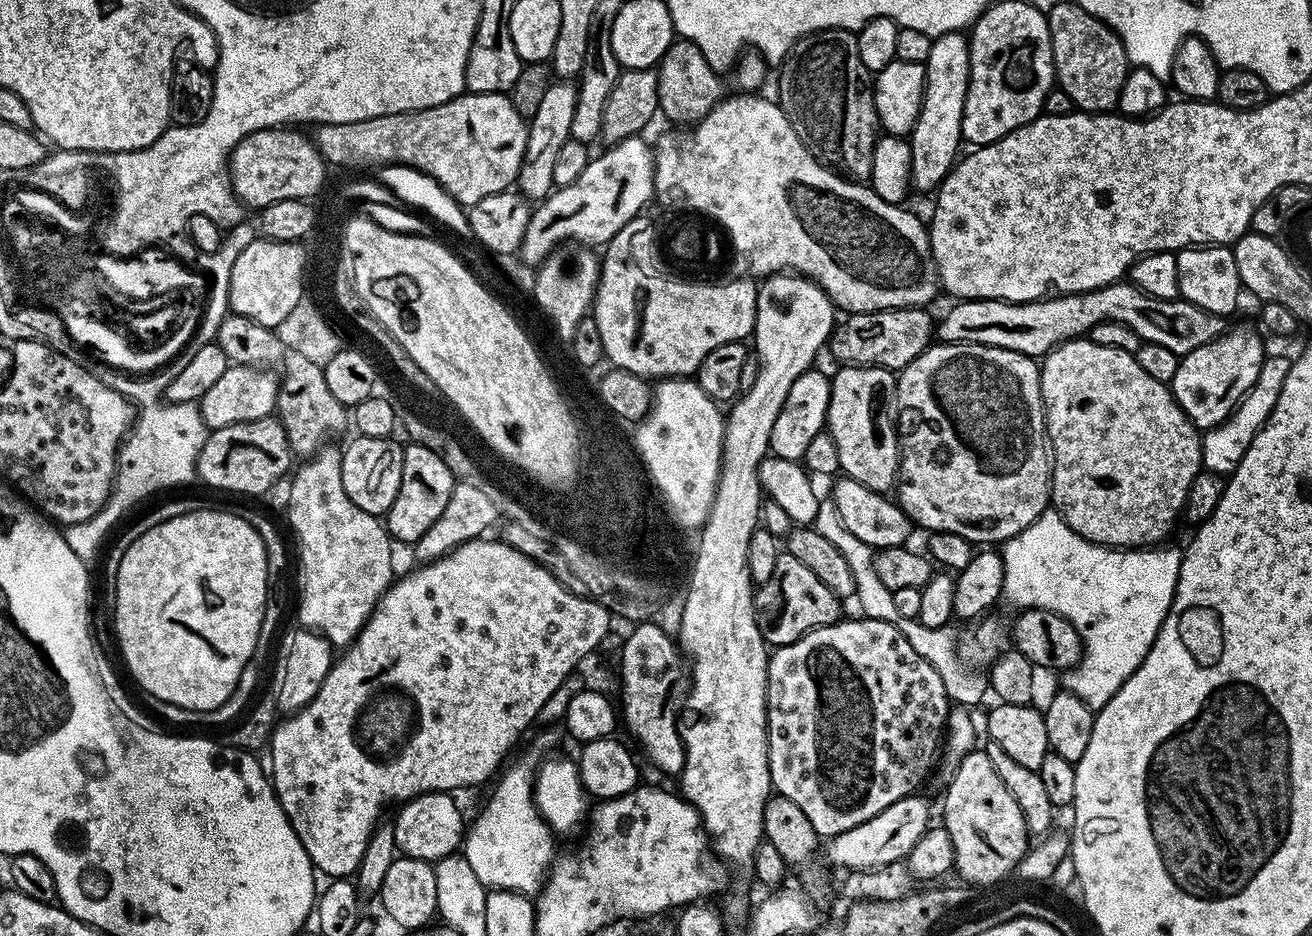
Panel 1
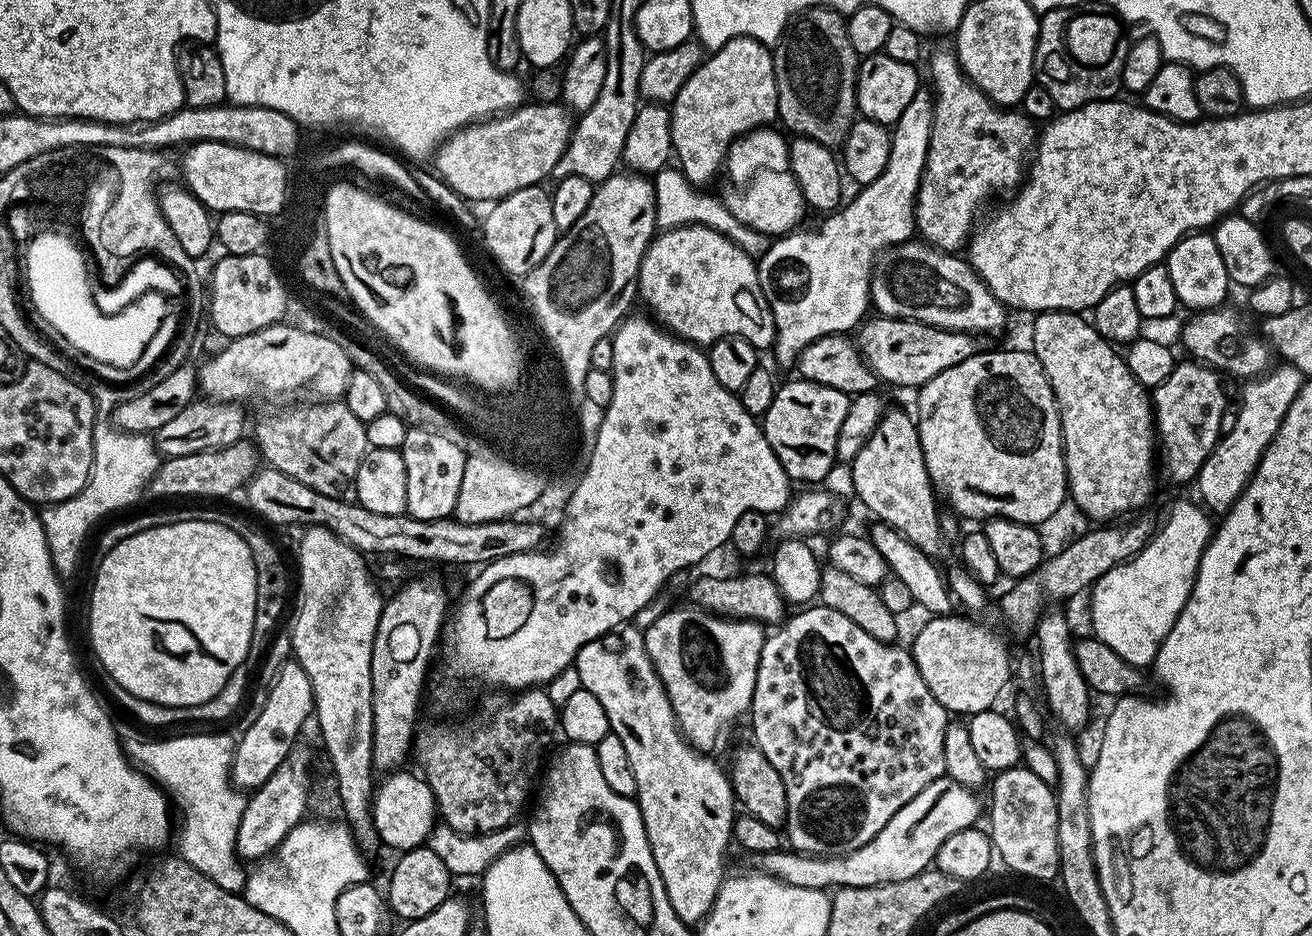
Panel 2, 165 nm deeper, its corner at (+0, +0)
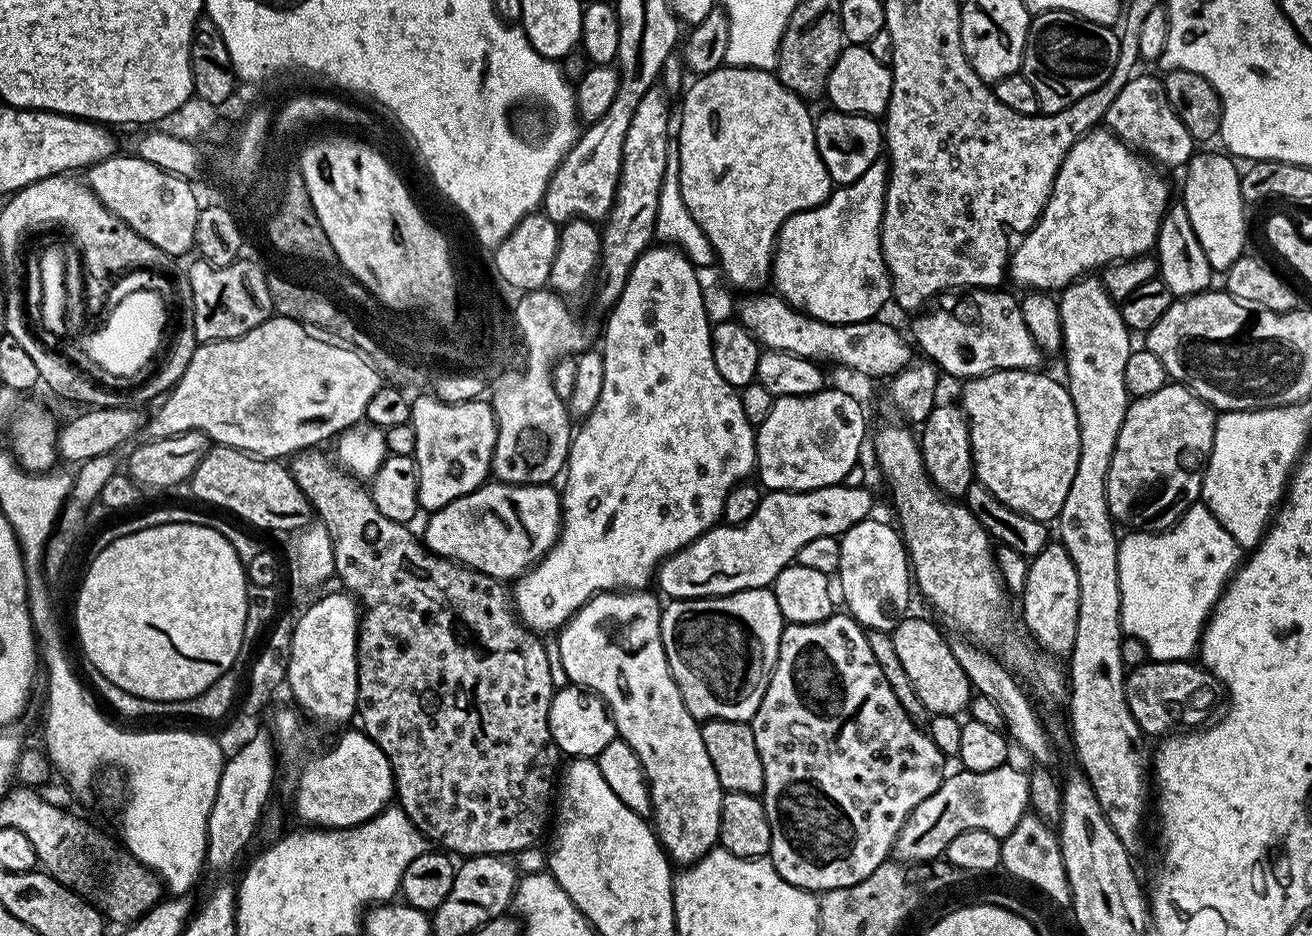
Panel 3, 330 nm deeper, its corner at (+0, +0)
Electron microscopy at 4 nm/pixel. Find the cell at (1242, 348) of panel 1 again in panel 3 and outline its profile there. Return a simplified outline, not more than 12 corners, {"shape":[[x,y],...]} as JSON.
{"shape":[[1175,382],[1129,403],[1113,521],[1166,532],[1201,497],[1217,413]]}

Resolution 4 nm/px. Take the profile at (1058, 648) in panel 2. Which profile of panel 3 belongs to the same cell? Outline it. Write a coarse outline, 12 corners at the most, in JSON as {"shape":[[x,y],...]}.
{"shape":[[1063,544],[1031,557],[1019,600],[1027,635],[1067,657],[1078,570]]}

